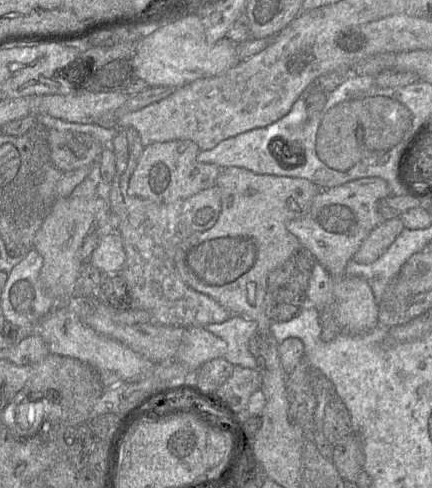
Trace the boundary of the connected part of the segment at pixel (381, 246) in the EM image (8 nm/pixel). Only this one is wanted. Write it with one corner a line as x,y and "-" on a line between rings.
399,217
381,222
364,239
352,260
359,264
374,262
394,243
404,228

